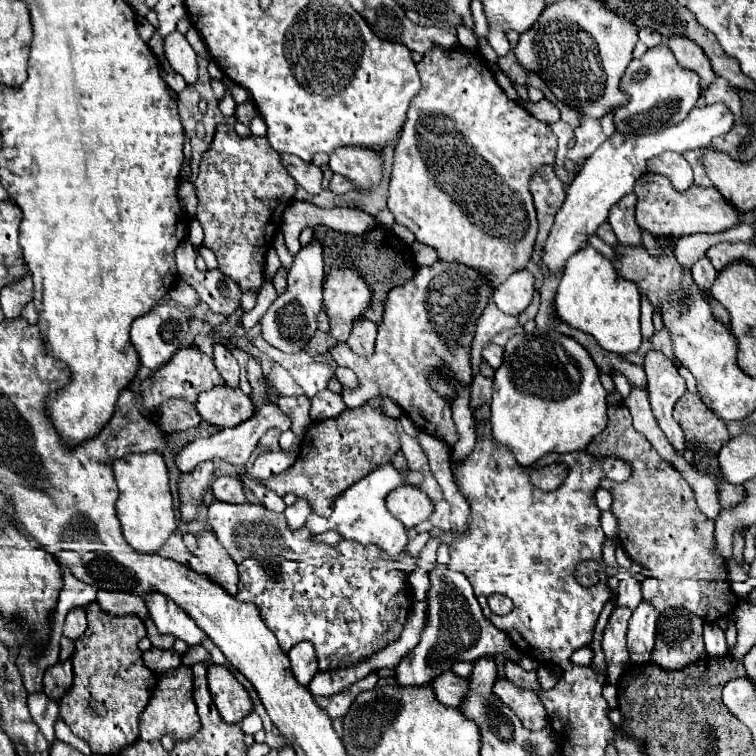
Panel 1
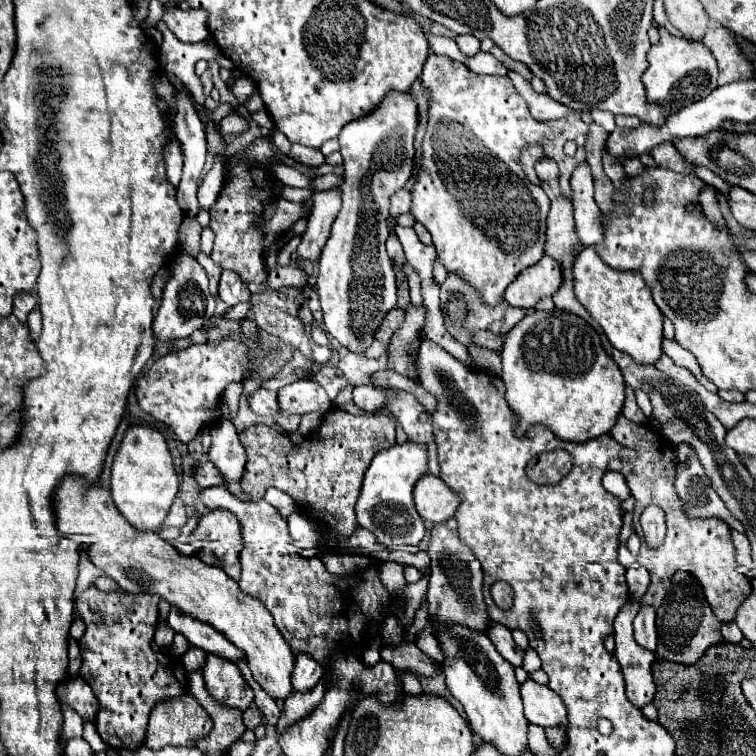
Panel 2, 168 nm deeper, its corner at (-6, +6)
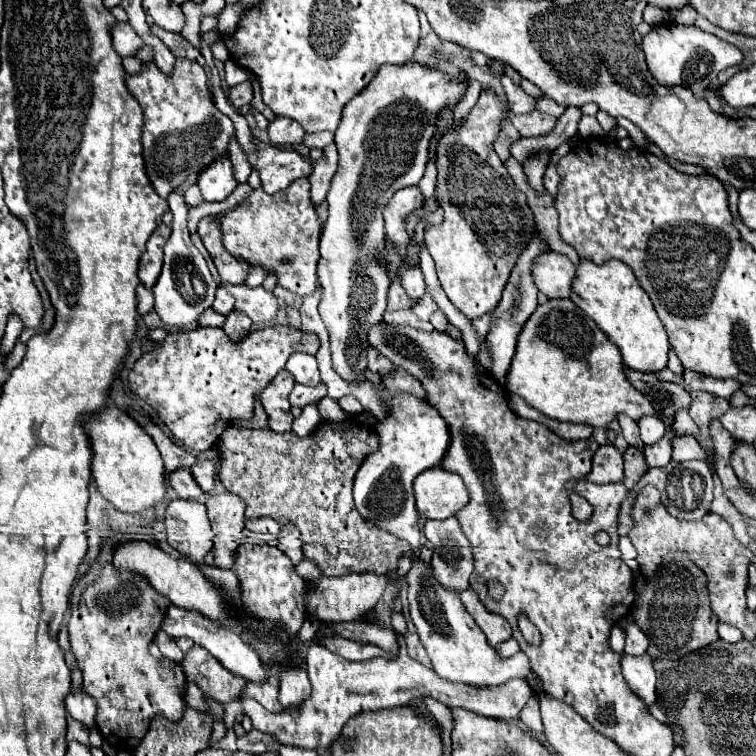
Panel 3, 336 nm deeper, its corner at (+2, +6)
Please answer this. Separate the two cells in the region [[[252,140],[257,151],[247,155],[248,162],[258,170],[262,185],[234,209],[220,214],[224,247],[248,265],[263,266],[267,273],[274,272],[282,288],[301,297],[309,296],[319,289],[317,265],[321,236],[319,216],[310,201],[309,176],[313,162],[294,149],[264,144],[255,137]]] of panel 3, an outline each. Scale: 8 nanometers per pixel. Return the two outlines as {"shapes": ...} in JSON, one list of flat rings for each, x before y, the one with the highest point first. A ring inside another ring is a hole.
{"shapes":[[[252,138,257,151,247,155,251,167,258,170,261,190,275,194,284,190,294,180,309,177,313,170,311,159,301,156,294,149,278,148]],[[309,177,294,180,275,194,257,188,234,209,220,214,226,250,244,259,248,265,263,266,267,273,274,272,282,288,301,297,309,296,319,289,317,265,321,226,316,209,310,201,310,189]]]}

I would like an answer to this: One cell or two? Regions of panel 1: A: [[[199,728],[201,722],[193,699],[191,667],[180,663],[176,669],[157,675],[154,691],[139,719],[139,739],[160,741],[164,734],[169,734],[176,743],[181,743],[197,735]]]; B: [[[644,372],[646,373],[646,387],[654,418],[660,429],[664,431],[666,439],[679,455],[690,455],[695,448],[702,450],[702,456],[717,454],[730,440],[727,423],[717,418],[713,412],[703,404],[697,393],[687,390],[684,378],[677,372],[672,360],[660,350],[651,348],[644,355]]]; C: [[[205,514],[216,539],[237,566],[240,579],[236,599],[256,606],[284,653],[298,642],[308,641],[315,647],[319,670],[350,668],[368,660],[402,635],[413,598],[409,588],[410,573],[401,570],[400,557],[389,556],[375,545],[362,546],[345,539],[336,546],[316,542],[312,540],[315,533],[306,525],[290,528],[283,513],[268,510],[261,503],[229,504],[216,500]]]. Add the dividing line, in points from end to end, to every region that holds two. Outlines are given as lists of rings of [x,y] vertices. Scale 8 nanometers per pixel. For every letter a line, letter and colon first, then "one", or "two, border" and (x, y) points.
A: one
B: two, border (686, 389), (678, 398), (672, 410), (672, 416), (683, 432), (684, 450), (686, 453)
C: one

